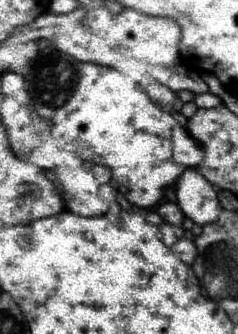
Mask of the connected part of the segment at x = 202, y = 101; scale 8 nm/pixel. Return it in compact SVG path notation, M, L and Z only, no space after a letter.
M205 92L205 94L195 96L193 102L197 104L197 108L215 108L215 106L221 104L221 98L219 98L219 96L213 96L213 94L209 94L209 92Z

